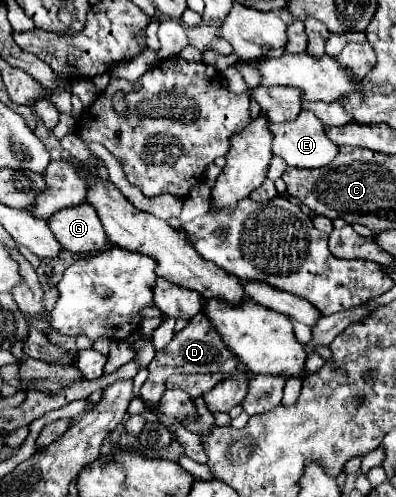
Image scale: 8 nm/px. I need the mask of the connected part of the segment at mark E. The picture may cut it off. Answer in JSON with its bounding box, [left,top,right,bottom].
[269,111,339,169]

